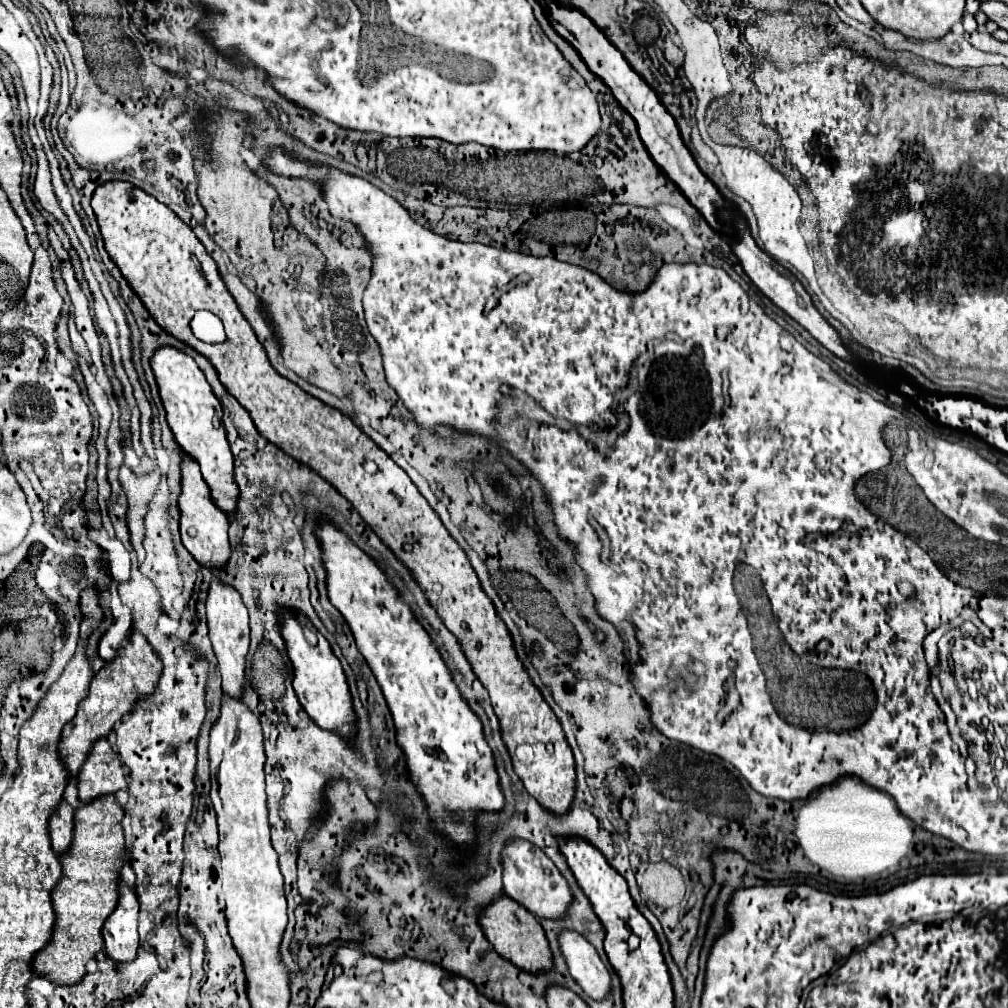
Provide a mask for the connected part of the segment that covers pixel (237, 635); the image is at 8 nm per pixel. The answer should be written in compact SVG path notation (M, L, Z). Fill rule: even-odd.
M214 580L208 590L206 614L208 614L210 640L212 640L214 654L218 658L218 668L222 674L222 690L226 696L240 700L244 694L244 668L246 668L246 654L248 654L248 646L250 646L248 610L242 604L242 598L234 588L224 586Z

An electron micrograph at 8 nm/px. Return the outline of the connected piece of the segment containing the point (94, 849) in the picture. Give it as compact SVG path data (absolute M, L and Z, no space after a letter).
M100 796L90 804L84 804L74 814L74 842L66 854L60 856L62 860L62 880L52 890L52 904L56 908L56 926L52 940L46 948L42 948L34 958L34 972L54 984L78 984L86 976L86 962L96 958L96 954L104 948L102 940L102 926L110 912L118 904L118 884L120 884L120 870L124 866L124 834L122 834L122 818L124 810L116 802L116 796Z

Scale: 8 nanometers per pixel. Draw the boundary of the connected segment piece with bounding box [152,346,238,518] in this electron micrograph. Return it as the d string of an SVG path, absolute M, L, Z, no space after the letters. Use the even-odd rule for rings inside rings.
M162 346L156 350L152 358L152 370L160 388L160 398L164 402L168 426L174 432L180 448L198 462L202 478L210 488L212 502L228 516L234 516L234 506L238 502L238 484L234 482L234 456L230 454L230 446L226 442L226 430L222 424L222 406L214 396L206 376L188 354ZM216 420L216 428L214 428Z

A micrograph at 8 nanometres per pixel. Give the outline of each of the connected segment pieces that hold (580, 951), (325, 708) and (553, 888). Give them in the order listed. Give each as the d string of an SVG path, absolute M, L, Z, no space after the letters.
M566 930L560 934L558 938L562 954L566 958L566 964L570 968L572 978L582 986L582 990L586 992L586 996L590 996L596 1002L602 1002L610 996L610 974L604 966L604 962L600 960L598 952L594 950L594 946L590 946L590 942L586 942L586 938L582 938L580 934Z
M280 608L278 616L280 616L282 640L286 642L288 660L292 664L292 674L294 674L292 686L302 708L320 728L338 732L344 738L352 738L356 732L356 726L354 726L356 716L352 710L352 698L348 692L342 666L338 658L334 656L328 640L310 624L310 620L302 612Z
M510 842L506 850L502 852L502 864L504 864L504 894L516 900L520 906L524 906L528 912L532 912L540 920L562 920L568 912L568 906L574 902L574 894L566 882L566 878L560 874L560 870L554 866L554 862L534 844L530 842Z

